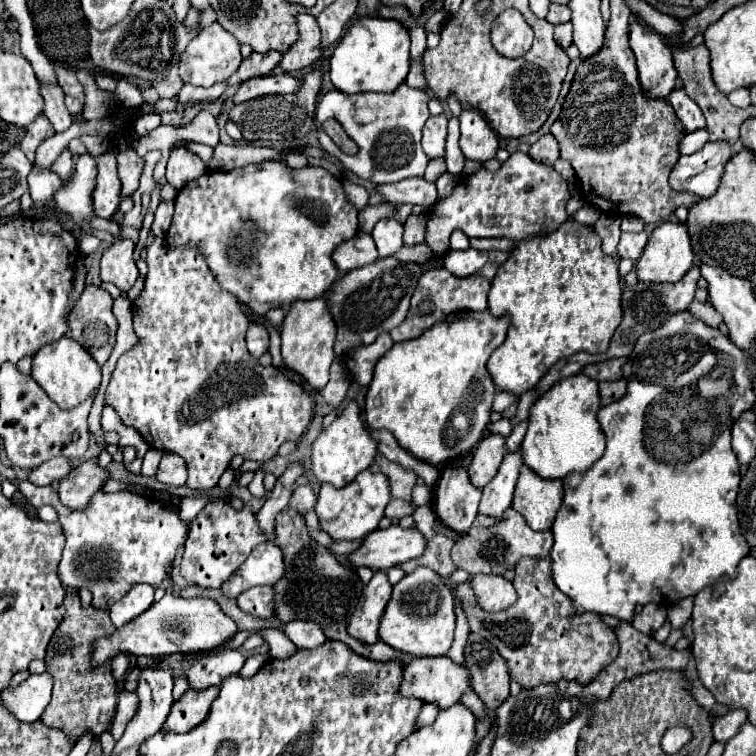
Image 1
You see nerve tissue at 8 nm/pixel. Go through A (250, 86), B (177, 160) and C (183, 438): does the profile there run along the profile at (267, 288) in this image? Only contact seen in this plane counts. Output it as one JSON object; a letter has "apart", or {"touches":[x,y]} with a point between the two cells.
{"A":"apart","B":{"touches":[193,179]},"C":{"touches":[208,267]}}

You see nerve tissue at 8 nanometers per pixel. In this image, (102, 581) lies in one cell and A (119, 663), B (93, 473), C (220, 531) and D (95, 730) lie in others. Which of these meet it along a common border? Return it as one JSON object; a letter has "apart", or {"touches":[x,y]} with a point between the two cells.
{"A":"apart","B":{"touches":[73,507]},"C":{"touches":[187,533]},"D":{"touches":[99,609]}}

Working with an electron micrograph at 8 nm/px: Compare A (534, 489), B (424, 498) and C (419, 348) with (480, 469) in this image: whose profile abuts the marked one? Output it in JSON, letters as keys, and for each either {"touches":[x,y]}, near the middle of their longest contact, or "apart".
{"A":"apart","B":"apart","C":{"touches":[478,442]}}

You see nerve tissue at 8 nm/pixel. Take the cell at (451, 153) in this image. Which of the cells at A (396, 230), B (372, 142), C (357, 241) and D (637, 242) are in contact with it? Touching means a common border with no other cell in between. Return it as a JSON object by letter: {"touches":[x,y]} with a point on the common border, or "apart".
{"A":"apart","B":"apart","C":"apart","D":"apart"}

